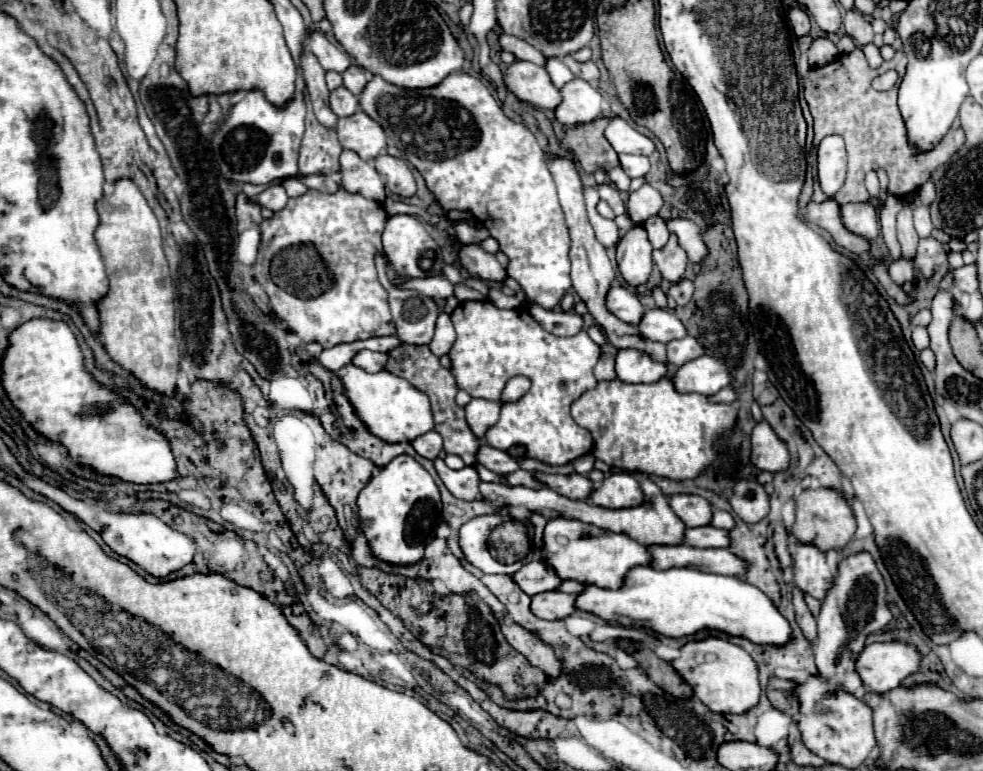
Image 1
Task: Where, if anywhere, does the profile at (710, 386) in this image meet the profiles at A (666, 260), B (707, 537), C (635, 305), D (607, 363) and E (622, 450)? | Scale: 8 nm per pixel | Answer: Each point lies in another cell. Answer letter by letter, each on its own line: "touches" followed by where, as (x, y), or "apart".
A: apart
B: apart
C: apart
D: apart
E: touches (687, 392)

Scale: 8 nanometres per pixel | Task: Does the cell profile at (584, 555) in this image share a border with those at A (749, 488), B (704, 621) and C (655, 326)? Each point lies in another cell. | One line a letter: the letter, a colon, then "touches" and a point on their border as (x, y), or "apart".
A: apart
B: touches (624, 581)
C: apart

